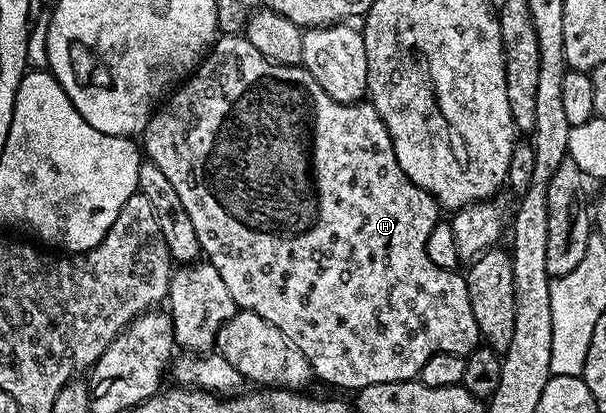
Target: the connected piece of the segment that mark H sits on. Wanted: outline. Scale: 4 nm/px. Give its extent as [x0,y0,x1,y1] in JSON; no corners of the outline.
[141,34,480,392]

